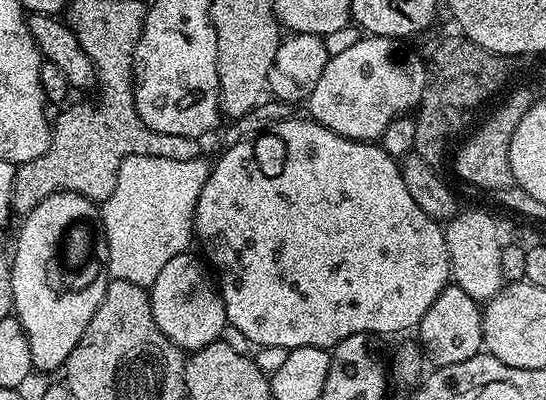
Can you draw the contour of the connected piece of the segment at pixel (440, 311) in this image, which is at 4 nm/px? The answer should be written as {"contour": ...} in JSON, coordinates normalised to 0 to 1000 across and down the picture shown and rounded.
{"contour":[[[832,705],[800,735],[793,765],[778,775],[771,805],[764,813],[764,858],[775,873],[777,893],[791,900],[797,920],[830,915],[830,905],[852,905],[877,880],[886,878],[885,865],[885,785],[879,763],[852,725],[844,725]]]}

